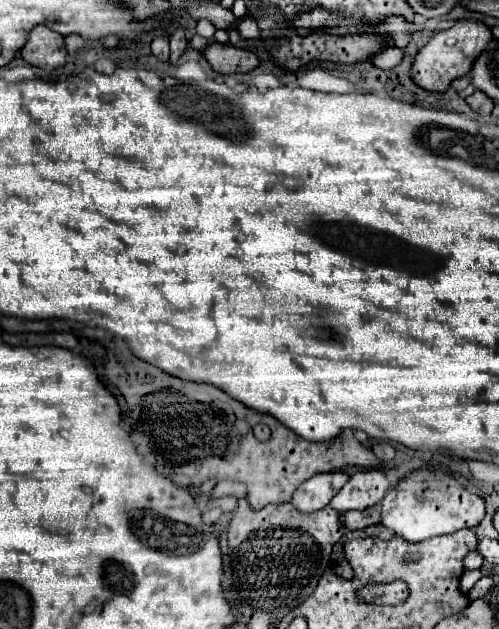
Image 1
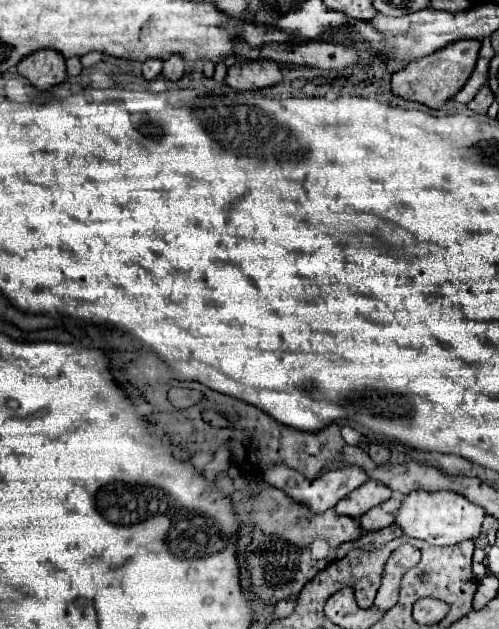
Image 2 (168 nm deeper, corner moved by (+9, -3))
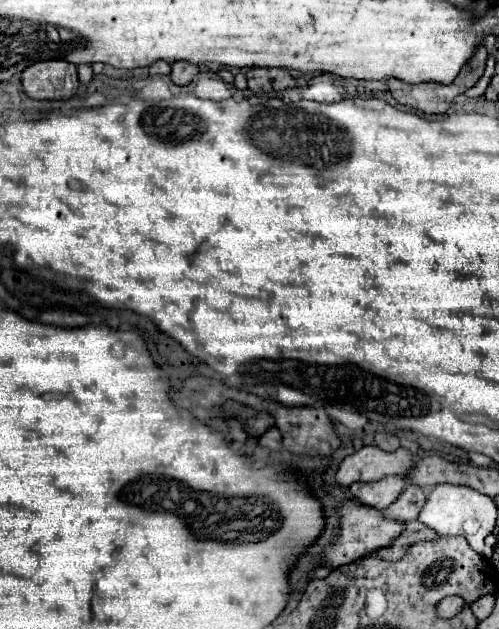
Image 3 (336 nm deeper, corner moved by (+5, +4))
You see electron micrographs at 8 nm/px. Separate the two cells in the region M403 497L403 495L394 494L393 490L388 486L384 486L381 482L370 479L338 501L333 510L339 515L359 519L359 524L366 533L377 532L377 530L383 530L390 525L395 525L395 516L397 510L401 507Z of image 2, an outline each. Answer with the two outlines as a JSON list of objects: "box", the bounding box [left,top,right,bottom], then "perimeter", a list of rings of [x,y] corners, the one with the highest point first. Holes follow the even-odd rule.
[{"box":[333,479,393,519],"perimeter":[[[370,479],[338,501],[333,510],[339,515],[359,519],[371,508],[387,502],[393,495],[393,490],[388,486]]]},{"box":[359,494,403,533],"perimeter":[[[394,494],[387,502],[368,510],[366,514],[359,518],[359,524],[363,530],[366,533],[377,532],[377,530],[383,530],[390,525],[395,525],[395,516],[397,510],[401,507],[403,497],[403,495]]]}]

